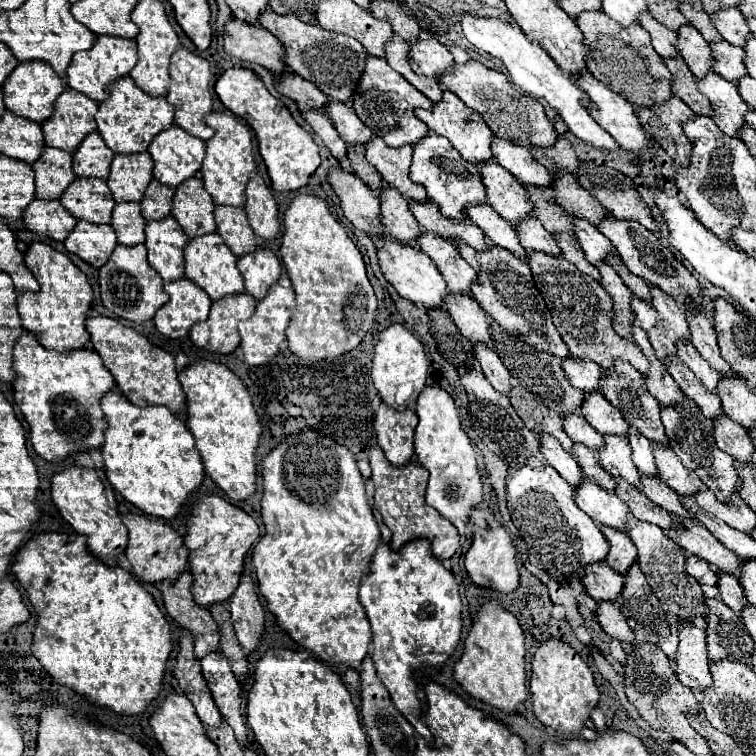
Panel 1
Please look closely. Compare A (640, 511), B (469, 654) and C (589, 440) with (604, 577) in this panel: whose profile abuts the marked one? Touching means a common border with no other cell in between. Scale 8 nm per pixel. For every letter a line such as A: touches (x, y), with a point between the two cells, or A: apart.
A: apart
B: apart
C: apart

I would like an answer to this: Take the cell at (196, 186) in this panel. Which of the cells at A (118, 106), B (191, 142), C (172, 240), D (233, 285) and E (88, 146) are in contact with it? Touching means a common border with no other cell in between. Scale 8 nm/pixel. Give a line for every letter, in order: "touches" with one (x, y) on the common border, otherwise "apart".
A: apart
B: touches (185, 180)
C: touches (180, 226)
D: touches (203, 235)
E: apart

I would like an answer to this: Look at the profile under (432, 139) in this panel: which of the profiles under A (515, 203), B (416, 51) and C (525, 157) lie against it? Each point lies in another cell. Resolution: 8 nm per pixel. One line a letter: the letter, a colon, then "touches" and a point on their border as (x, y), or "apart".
A: touches (481, 182)
B: apart
C: apart

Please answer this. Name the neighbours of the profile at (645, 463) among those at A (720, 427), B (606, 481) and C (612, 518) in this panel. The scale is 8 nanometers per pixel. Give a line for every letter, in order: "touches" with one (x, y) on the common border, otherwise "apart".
A: apart
B: apart
C: apart

